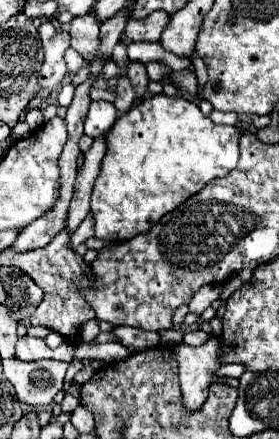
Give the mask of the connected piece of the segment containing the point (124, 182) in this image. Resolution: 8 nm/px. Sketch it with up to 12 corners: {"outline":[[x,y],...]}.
{"outline":[[157,94],[107,132],[95,236],[125,242],[237,166],[237,126]]}

